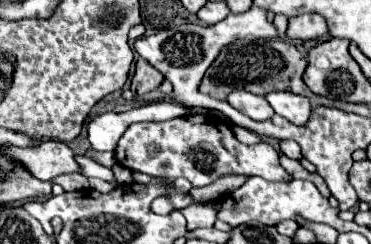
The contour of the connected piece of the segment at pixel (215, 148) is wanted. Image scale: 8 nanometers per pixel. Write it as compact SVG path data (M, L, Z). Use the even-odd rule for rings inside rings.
M188 114L168 122L136 122L118 142L116 162L132 172L166 178L186 178L192 186L206 186L228 174L260 176L270 182L286 182L292 176L280 166L278 152L260 142L246 146L236 140L232 128L212 114Z

